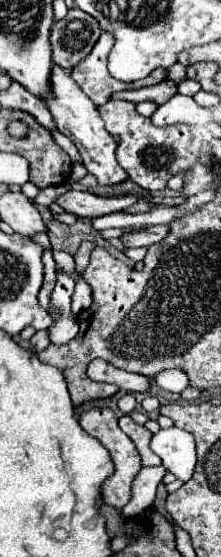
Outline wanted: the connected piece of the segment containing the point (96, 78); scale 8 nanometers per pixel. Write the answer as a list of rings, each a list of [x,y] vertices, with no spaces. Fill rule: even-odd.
[[[102,32],[100,40],[92,48],[92,52],[78,66],[74,66],[74,70],[70,72],[72,78],[80,84],[80,88],[86,92],[86,96],[96,106],[106,104],[110,100],[110,96],[116,94],[116,92],[154,86],[154,84],[160,84],[160,82],[166,80],[166,68],[154,70],[150,76],[146,76],[138,82],[120,82],[120,80],[112,78],[108,74],[108,68],[106,68],[106,56],[108,56],[112,46],[114,46],[112,34]]]

